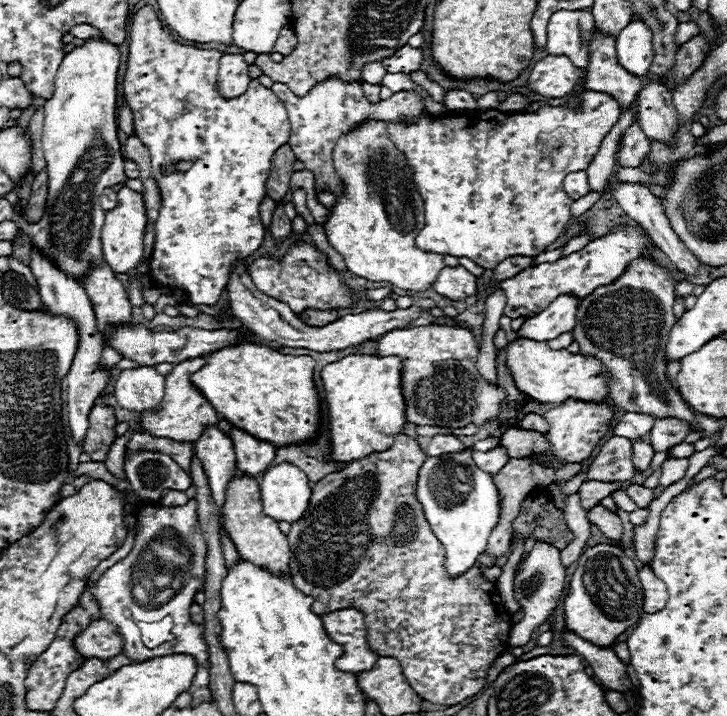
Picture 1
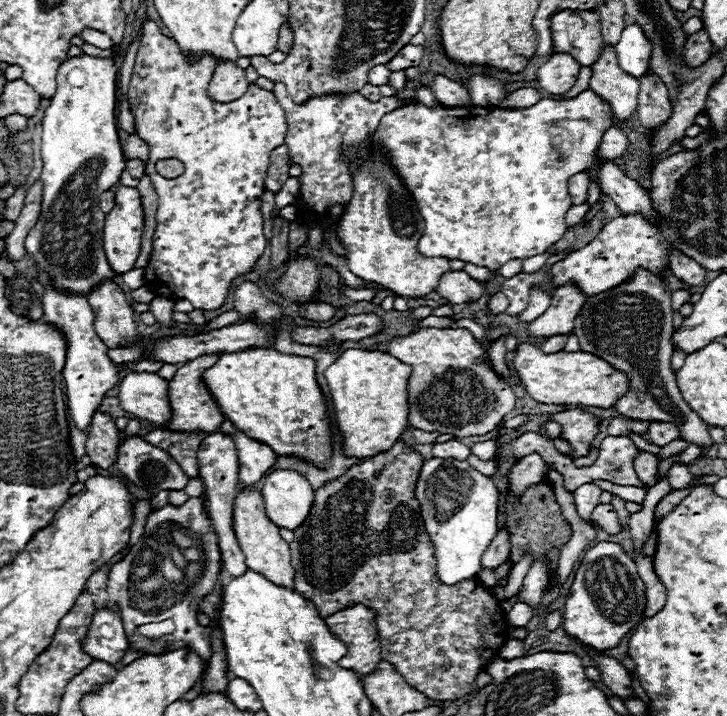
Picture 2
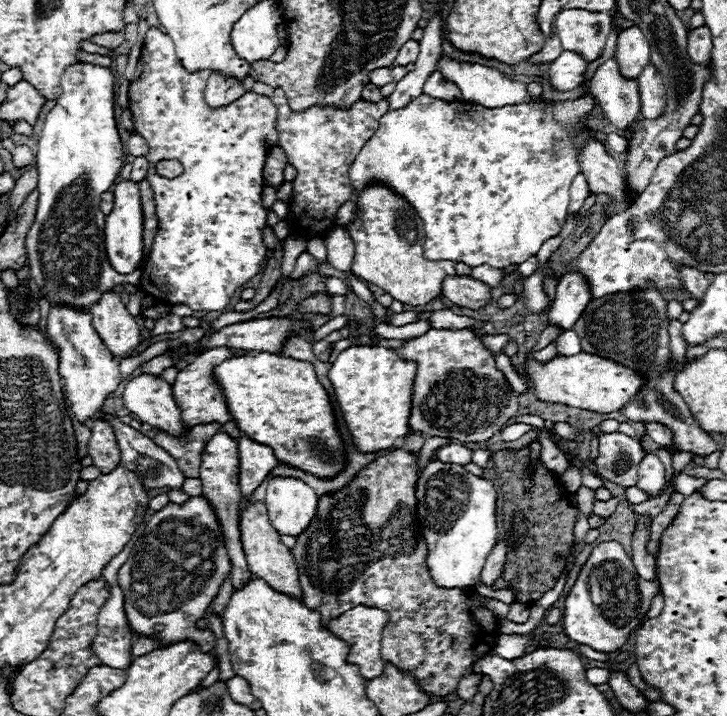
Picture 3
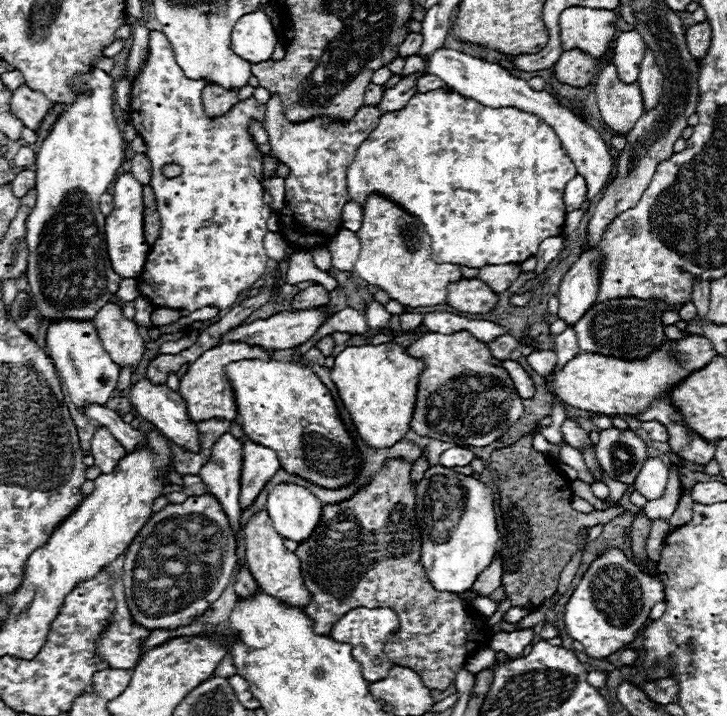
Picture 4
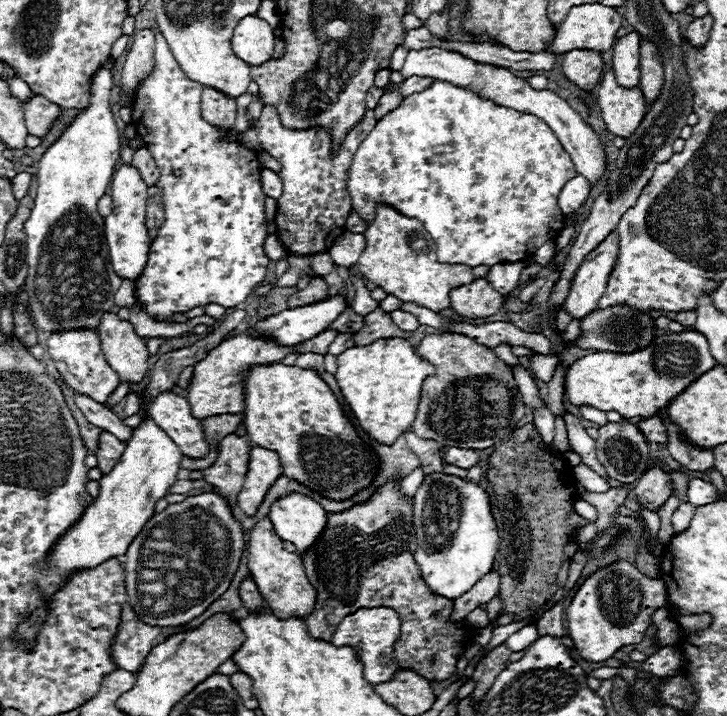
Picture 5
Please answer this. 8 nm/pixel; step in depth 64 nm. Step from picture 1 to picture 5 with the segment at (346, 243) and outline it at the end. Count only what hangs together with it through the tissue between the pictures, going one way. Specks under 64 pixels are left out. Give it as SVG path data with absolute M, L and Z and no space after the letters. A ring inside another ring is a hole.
M378 206L376 220L368 224L364 236L368 246L356 262L358 272L402 302L414 302L432 312L442 312L450 308L450 292L454 288L476 280L472 268L466 264L438 262L434 238L418 220L396 212L392 206Z

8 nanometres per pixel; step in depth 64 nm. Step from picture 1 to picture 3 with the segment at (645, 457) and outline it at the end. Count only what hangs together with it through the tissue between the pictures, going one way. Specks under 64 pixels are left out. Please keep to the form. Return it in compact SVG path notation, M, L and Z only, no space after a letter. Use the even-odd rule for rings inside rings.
M646 454L638 468L638 488L650 496L656 496L666 484L666 470L658 456Z

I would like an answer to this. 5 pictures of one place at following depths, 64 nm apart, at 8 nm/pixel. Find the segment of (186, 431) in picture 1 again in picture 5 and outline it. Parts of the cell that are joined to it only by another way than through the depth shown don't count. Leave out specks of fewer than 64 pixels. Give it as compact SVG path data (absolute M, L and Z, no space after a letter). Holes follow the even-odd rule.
M324 330L316 338L300 342L296 346L282 346L274 338L264 338L264 336L250 336L250 334L230 336L228 340L218 344L214 350L210 350L208 356L194 366L194 380L186 394L194 416L202 420L208 416L242 412L246 408L244 376L250 366L262 366L262 364L268 366L294 352L324 352L326 354L328 346L334 342L336 336L338 336L338 330Z

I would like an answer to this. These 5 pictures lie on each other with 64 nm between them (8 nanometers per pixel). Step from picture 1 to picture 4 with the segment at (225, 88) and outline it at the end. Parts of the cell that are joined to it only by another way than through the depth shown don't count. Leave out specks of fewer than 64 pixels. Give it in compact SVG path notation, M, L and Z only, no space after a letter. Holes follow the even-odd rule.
M208 84L202 92L202 104L208 118L218 118L228 114L236 102L238 102L238 92L224 90L216 84Z

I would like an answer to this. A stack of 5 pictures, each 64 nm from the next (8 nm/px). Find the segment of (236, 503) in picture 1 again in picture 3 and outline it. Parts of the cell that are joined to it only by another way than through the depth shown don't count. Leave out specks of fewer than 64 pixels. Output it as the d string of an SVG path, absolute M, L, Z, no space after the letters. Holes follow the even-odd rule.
M260 502L250 504L242 510L240 532L242 532L242 546L244 546L244 554L246 554L246 562L248 562L250 572L256 578L262 578L274 592L284 592L286 596L300 600L304 596L304 592L300 588L300 580L298 580L298 566L294 562L292 552L282 544L280 534L270 524L264 504L260 504Z

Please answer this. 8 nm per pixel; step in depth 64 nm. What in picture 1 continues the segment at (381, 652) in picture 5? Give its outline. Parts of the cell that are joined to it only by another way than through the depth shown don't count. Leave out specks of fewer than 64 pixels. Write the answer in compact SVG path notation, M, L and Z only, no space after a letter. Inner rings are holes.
M344 608L324 614L322 622L328 636L344 646L344 656L336 660L338 670L360 674L376 664L378 654L368 646L368 628L364 614L358 608Z

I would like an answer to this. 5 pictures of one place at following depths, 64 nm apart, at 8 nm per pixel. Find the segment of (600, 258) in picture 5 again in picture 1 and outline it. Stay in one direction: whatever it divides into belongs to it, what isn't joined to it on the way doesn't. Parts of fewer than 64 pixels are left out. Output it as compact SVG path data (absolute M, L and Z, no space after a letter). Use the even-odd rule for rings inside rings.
M560 294L556 300L548 304L538 316L528 318L524 326L518 330L520 336L546 342L564 332L570 332L576 324L576 312L580 306L580 298L572 294Z

